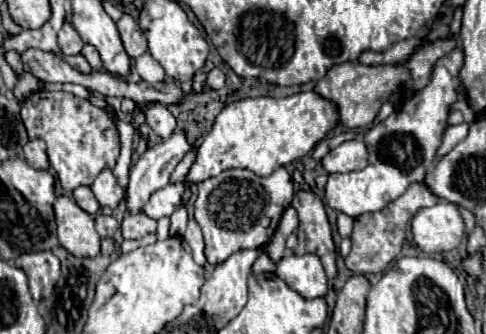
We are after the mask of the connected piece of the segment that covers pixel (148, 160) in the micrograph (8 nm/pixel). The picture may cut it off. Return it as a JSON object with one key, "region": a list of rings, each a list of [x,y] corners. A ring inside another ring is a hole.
{"region":[[[172,133],[166,141],[142,153],[142,157],[130,169],[128,209],[132,213],[140,213],[148,197],[168,185],[170,173],[190,149],[192,147],[188,145],[184,133]]]}

